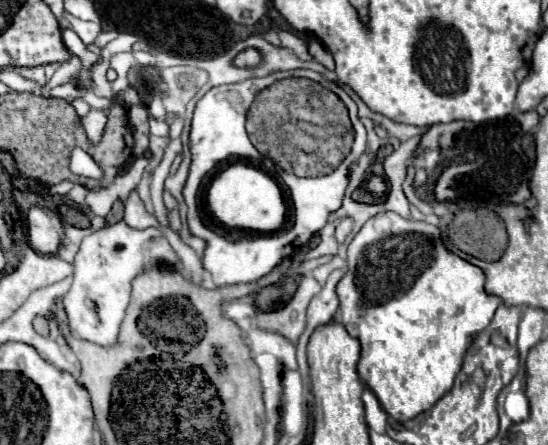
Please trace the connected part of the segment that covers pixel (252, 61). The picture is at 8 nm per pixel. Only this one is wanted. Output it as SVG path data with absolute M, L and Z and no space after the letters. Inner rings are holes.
M246 48L246 50L242 50L240 56L238 56L240 68L256 68L256 66L260 66L262 56L264 54L258 48Z

